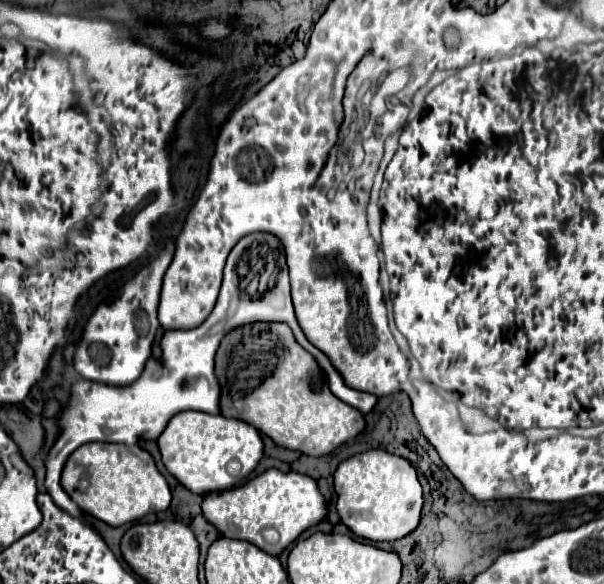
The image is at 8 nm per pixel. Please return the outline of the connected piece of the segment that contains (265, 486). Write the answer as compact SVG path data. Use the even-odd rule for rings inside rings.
M270 468L242 486L208 494L204 498L202 512L204 512L204 518L220 530L222 536L252 542L264 552L278 556L306 528L320 524L326 518L328 508L326 508L324 496L318 490L318 484L310 476L304 476L298 472L284 474L276 468ZM266 528L276 528L280 532L280 540L276 544L268 544L264 540L262 530Z

